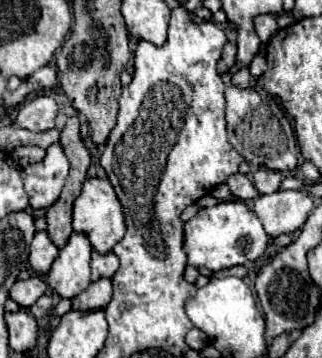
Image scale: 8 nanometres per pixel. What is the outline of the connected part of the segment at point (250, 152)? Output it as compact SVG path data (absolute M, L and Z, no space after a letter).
M233 84L225 90L227 98L227 132L229 142L235 150L243 152L243 158L247 162L259 162L259 166L265 166L269 170L293 170L297 166L297 140L293 134L293 128L289 120L285 118L283 110L275 102L273 96L265 96L253 88L241 90Z

